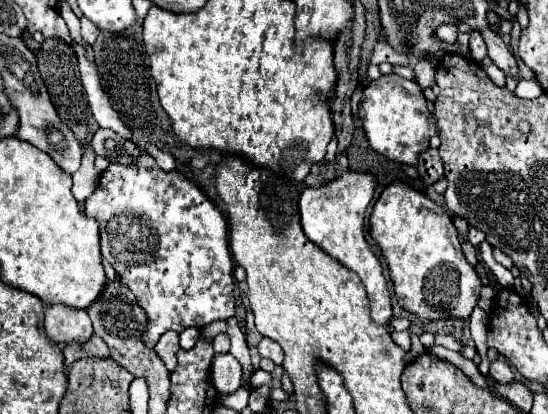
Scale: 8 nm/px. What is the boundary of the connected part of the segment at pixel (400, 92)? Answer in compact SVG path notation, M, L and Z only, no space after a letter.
M397 74L381 76L365 86L359 116L371 148L401 164L415 164L417 156L429 148L430 138L437 132L435 118L431 118L433 114L419 84Z

